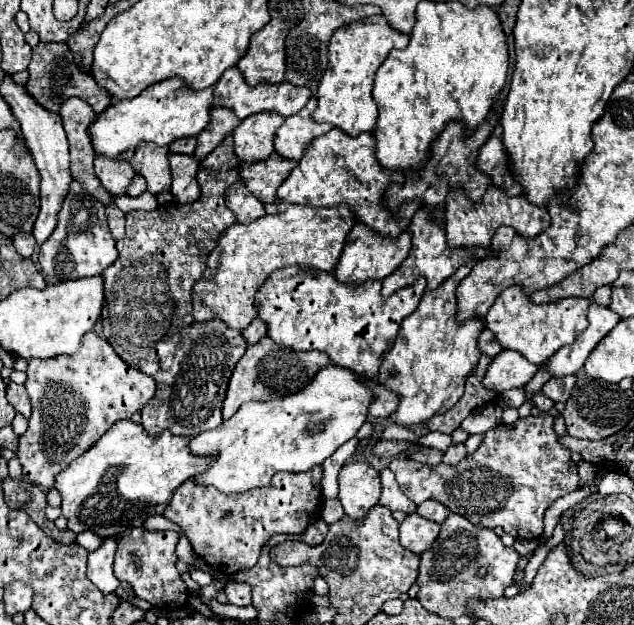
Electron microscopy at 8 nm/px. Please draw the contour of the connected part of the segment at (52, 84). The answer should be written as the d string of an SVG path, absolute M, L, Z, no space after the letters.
M60 42L36 44L32 48L32 62L28 66L28 72L30 72L30 80L26 84L26 90L50 112L58 112L60 104L64 100L68 100L70 96L78 96L84 102L88 102L96 114L102 114L112 104L110 94L106 94L106 90L100 88L90 74L80 72L80 68L76 66L76 62L74 62L74 58L72 58L72 54L64 42L62 44Z

